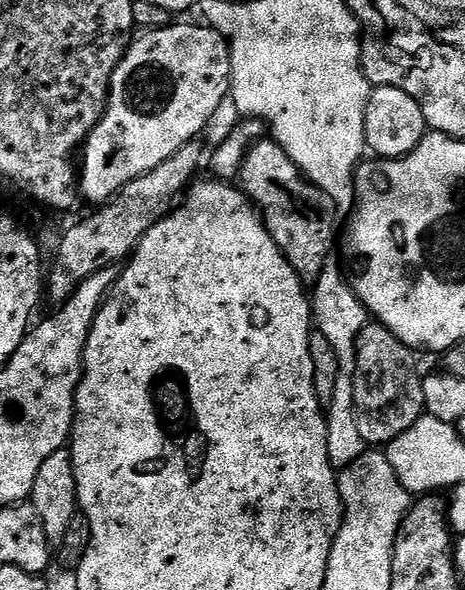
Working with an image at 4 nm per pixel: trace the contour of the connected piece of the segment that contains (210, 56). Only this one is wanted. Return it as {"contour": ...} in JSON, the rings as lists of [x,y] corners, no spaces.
{"contour":[[[172,24],[162,26],[159,30],[148,30],[140,33],[132,41],[131,45],[127,47],[127,54],[123,57],[118,68],[116,68],[111,81],[111,99],[107,102],[107,111],[103,114],[103,118],[100,120],[97,128],[93,130],[81,147],[81,194],[86,201],[87,198],[89,201],[95,202],[94,204],[111,201],[120,190],[125,188],[125,184],[145,176],[145,172],[157,168],[157,164],[161,164],[161,160],[169,160],[169,156],[173,156],[173,152],[177,152],[177,148],[181,148],[186,142],[196,141],[200,137],[199,133],[206,128],[207,121],[222,108],[223,101],[225,103],[228,101],[231,93],[231,47],[228,46],[227,39],[222,38],[210,26],[206,24],[198,25],[178,26],[178,24]]]}

